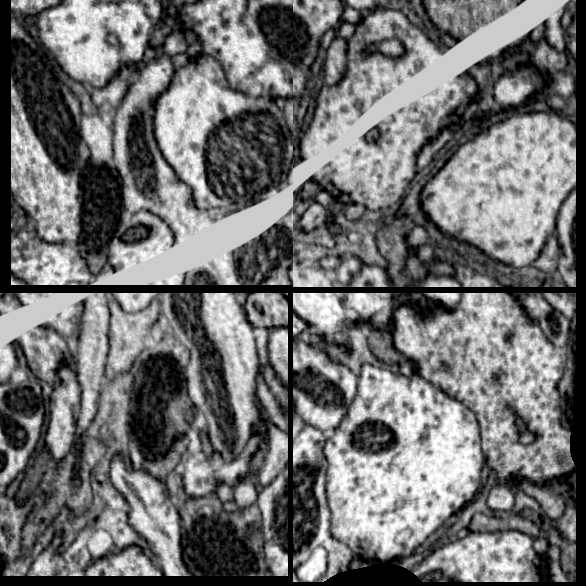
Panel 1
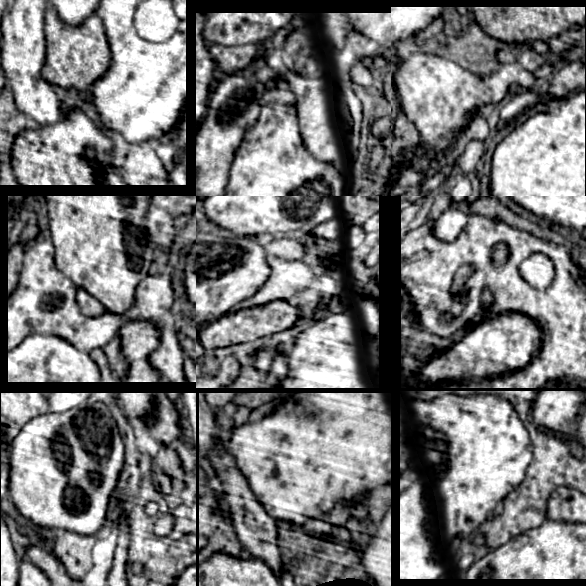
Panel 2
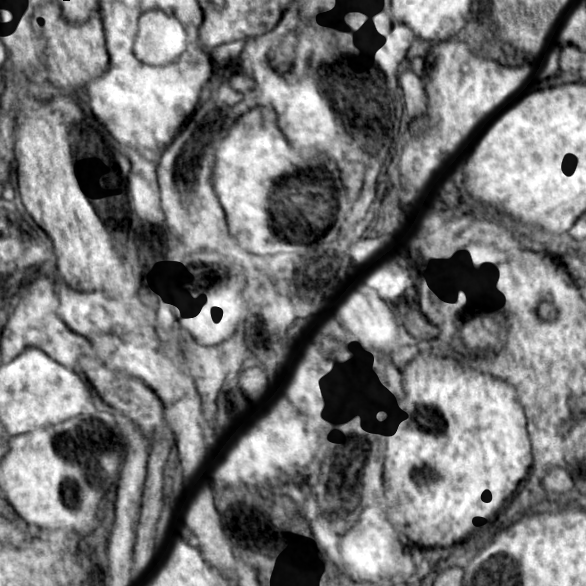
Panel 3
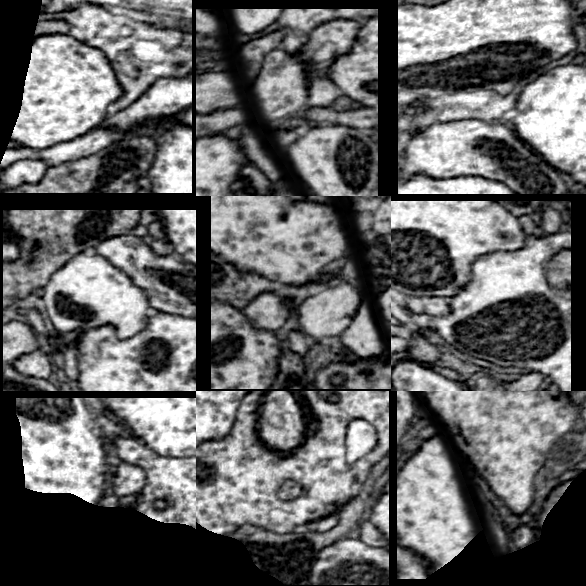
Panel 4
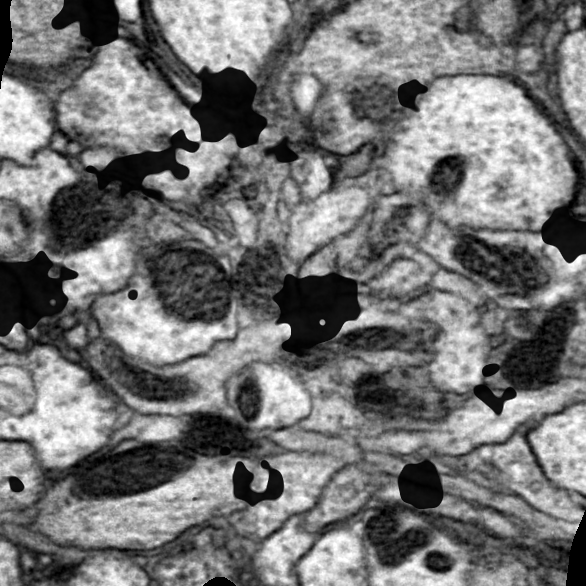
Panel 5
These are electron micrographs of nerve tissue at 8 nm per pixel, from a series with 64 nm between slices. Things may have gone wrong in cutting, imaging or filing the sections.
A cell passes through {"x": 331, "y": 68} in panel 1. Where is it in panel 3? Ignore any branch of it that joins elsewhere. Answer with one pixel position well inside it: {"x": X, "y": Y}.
{"x": 416, "y": 100}

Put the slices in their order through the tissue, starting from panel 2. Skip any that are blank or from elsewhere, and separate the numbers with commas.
2, 4, 3, 5, 1

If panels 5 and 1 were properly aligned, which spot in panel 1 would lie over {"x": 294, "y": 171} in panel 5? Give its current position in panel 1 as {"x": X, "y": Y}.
{"x": 360, "y": 273}

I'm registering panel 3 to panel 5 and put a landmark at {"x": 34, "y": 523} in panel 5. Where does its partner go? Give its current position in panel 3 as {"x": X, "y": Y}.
{"x": 27, "y": 82}

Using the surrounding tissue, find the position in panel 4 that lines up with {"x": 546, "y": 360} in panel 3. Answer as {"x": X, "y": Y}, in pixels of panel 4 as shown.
{"x": 240, "y": 480}

